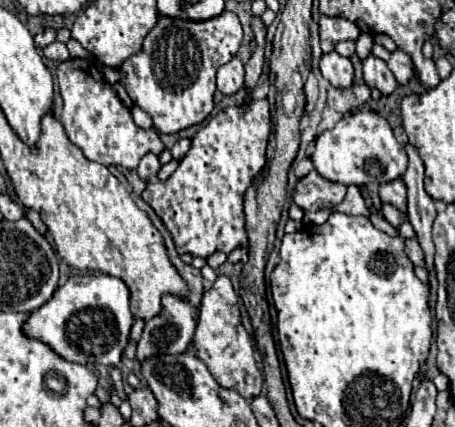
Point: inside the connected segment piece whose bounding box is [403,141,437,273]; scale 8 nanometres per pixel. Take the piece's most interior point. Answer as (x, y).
(421, 213)

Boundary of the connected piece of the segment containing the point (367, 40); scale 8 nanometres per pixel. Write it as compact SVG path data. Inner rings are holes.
M361 35L361 37L357 39L357 55L359 55L361 59L365 59L365 57L371 53L371 45L373 45L373 37Z

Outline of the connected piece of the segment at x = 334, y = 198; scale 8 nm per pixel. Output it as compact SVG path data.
M311 171L307 177L299 179L293 201L303 211L319 211L323 207L333 207L343 201L347 187L341 183L333 183L325 177L321 177L317 171Z

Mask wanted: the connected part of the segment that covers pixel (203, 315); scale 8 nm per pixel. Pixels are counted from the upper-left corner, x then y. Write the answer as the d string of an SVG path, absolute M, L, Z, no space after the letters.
M219 275L213 287L203 295L199 323L193 335L193 347L197 357L209 367L215 381L225 387L237 391L245 399L253 399L263 389L263 375L257 369L255 357L253 357L253 345L249 341L249 335L241 323L239 315L239 303L237 295L231 287L229 277Z

